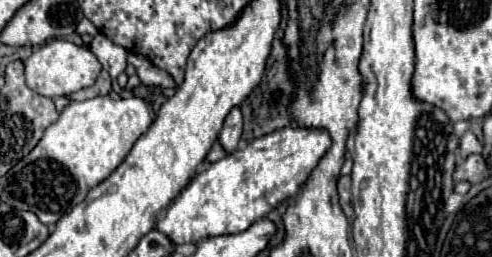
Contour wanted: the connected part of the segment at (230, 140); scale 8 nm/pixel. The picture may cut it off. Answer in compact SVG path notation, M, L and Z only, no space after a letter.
M233 107L231 113L227 115L225 123L223 123L223 129L219 133L219 143L221 147L231 153L237 149L237 143L241 139L241 131L243 131L243 119L241 119L241 109L239 107Z

